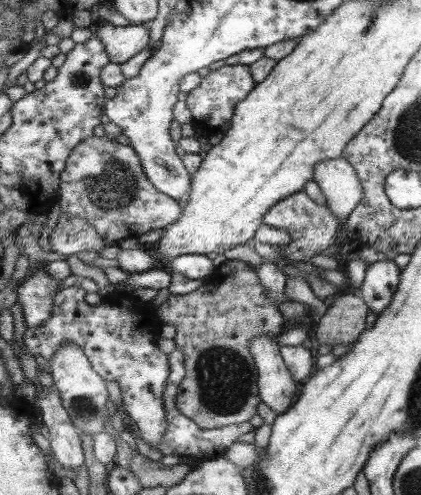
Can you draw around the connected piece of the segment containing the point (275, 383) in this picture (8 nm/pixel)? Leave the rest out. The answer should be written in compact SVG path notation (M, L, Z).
M258 336L250 343L250 352L260 372L261 399L276 414L289 410L296 396L294 376L281 355L281 345L275 338Z

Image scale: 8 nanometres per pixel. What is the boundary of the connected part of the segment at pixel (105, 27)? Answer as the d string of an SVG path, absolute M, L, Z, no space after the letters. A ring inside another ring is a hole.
M105 22L97 26L97 32L106 44L112 63L119 65L131 60L151 43L149 27L145 25L115 26Z

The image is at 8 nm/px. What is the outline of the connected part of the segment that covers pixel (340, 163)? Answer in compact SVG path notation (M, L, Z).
M344 156L317 164L313 178L326 197L326 206L342 223L363 200L362 182L354 167Z

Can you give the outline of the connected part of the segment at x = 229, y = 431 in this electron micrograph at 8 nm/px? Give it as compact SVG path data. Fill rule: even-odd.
M178 347L170 353L172 371L170 371L169 382L166 383L164 400L166 420L169 421L169 426L166 427L166 434L162 435L162 441L158 443L158 450L166 456L180 455L181 457L186 456L192 460L201 461L222 457L224 452L228 451L231 446L239 444L242 435L255 431L256 428L250 421L246 421L242 424L226 425L222 428L202 429L195 421L190 420L190 417L184 416L177 407L177 392L185 375L184 360L186 360L186 355Z

